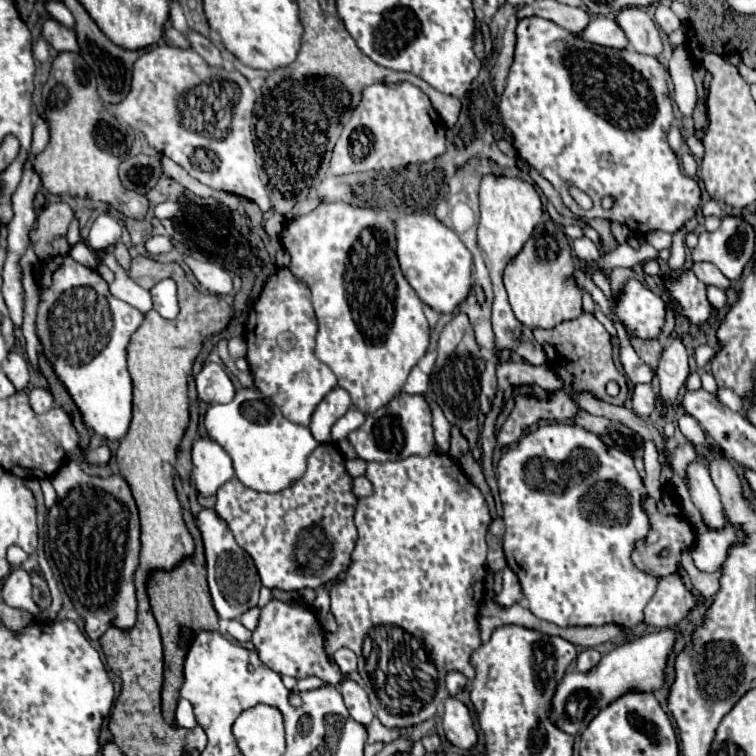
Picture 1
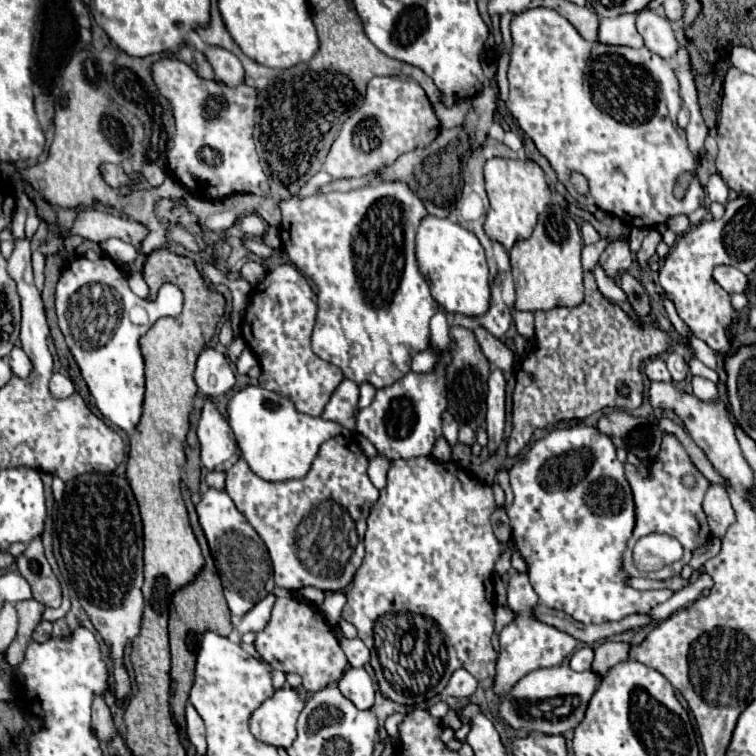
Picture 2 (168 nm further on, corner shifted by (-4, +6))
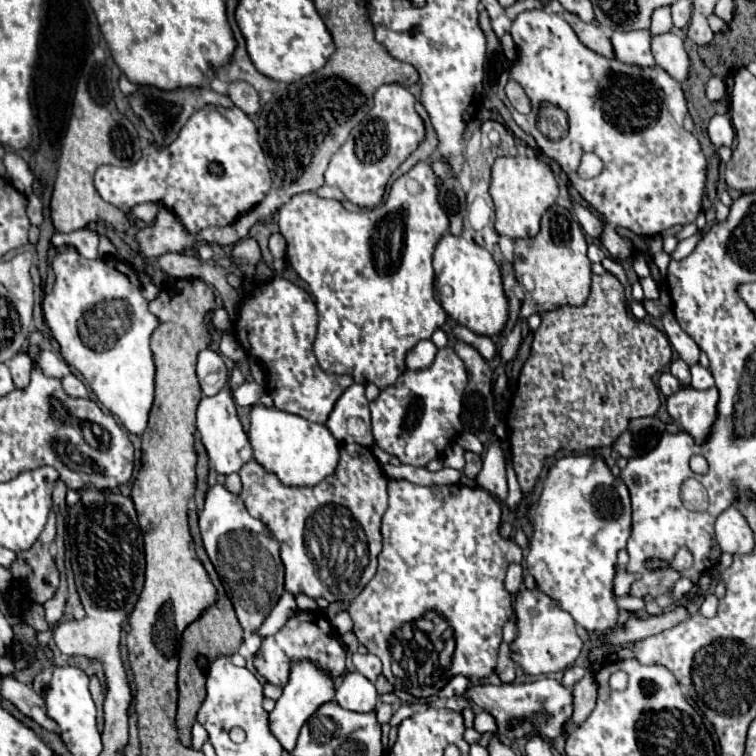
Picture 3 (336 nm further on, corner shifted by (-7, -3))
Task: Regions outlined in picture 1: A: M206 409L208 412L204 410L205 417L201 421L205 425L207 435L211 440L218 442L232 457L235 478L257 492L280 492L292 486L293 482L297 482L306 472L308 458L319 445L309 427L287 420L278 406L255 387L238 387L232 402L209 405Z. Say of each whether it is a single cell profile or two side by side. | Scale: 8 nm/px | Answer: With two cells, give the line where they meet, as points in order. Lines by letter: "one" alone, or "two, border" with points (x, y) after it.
A: one

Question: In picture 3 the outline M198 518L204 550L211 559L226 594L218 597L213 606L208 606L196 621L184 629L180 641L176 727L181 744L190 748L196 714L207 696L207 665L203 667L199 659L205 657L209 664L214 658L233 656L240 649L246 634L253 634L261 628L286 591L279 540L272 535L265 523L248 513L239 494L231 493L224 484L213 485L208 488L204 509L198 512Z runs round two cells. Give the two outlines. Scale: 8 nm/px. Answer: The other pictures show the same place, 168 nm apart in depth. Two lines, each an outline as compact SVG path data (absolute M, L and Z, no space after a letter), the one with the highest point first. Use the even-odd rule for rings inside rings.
M224 484L208 488L204 509L198 512L198 518L204 550L223 583L239 624L247 635L253 634L286 591L279 540L265 523L248 513L239 494L231 493Z
M227 594L218 597L213 606L208 606L207 610L204 610L199 618L196 618L196 621L184 629L178 652L178 709L176 711L178 737L184 747L191 748L192 746L191 730L196 721L196 714L198 714L199 708L207 696L207 665L203 667L199 663L199 659L205 657L206 663L209 664L214 658L233 656L240 649L245 637L246 633L239 624Z

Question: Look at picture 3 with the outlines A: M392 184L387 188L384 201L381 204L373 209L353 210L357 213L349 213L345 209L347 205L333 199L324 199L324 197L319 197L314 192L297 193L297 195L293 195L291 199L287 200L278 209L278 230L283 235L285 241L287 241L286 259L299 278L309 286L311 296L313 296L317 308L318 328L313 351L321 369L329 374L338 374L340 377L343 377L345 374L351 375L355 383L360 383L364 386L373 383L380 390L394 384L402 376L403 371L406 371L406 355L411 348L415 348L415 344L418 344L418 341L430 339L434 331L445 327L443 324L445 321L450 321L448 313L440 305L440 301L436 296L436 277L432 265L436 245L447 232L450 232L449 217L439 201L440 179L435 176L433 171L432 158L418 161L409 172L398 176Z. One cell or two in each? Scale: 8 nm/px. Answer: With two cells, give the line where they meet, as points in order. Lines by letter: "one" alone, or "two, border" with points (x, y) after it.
A: one

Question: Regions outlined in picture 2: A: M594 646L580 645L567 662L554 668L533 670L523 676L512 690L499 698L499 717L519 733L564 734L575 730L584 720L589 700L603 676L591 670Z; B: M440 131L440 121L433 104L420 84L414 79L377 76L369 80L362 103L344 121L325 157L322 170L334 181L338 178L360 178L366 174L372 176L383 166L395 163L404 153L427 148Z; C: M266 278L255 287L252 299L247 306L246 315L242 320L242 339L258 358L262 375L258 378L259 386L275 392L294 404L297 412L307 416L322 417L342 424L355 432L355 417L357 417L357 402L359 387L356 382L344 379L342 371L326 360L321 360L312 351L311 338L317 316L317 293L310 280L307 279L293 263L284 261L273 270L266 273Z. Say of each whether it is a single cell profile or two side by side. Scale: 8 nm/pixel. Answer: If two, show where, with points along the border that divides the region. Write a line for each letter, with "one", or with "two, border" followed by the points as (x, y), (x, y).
A: two, border (567, 661), (574, 670), (590, 669)
B: one
C: two, border (345, 379), (329, 396), (321, 411), (321, 416)

